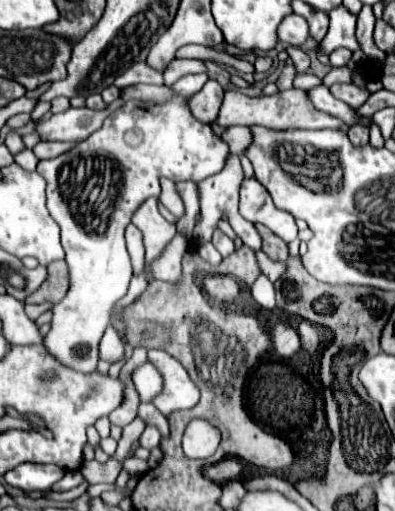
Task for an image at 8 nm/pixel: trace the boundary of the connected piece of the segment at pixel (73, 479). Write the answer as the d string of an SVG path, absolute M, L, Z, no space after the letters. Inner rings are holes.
M80 472L64 474L64 478L62 478L60 482L56 482L56 484L52 486L52 490L54 490L54 492L64 492L64 490L72 490L72 488L76 488L78 484L82 484L82 480L84 480L84 476L82 476Z

